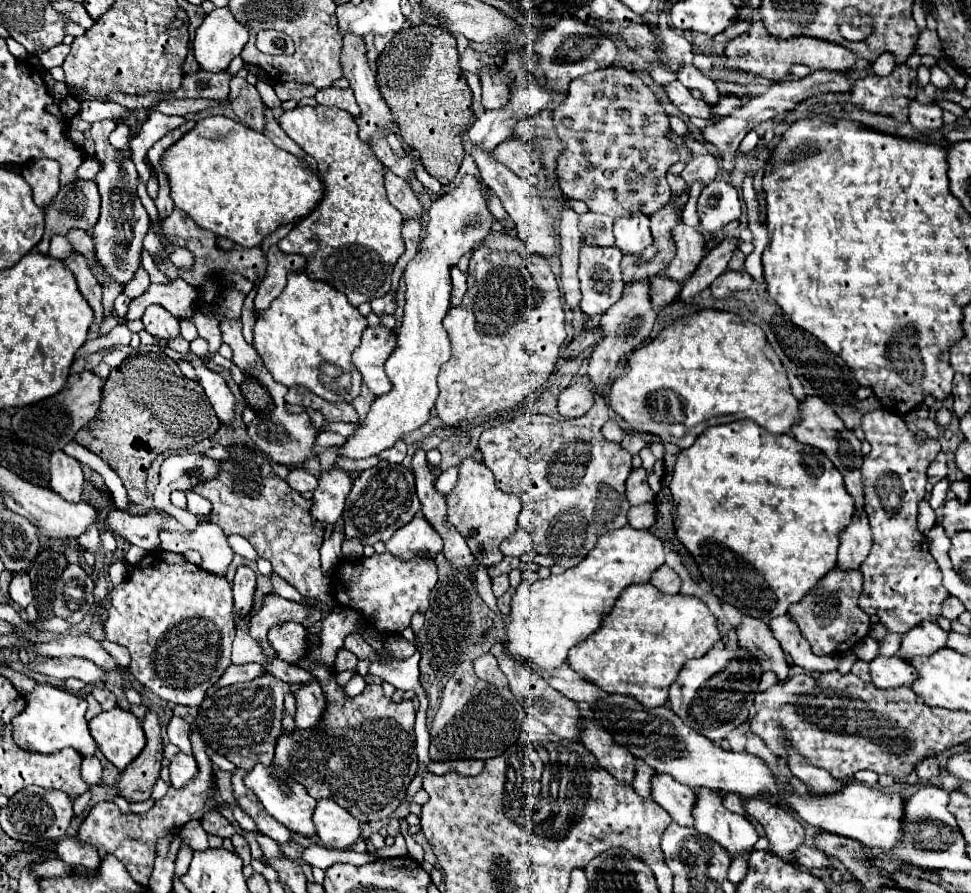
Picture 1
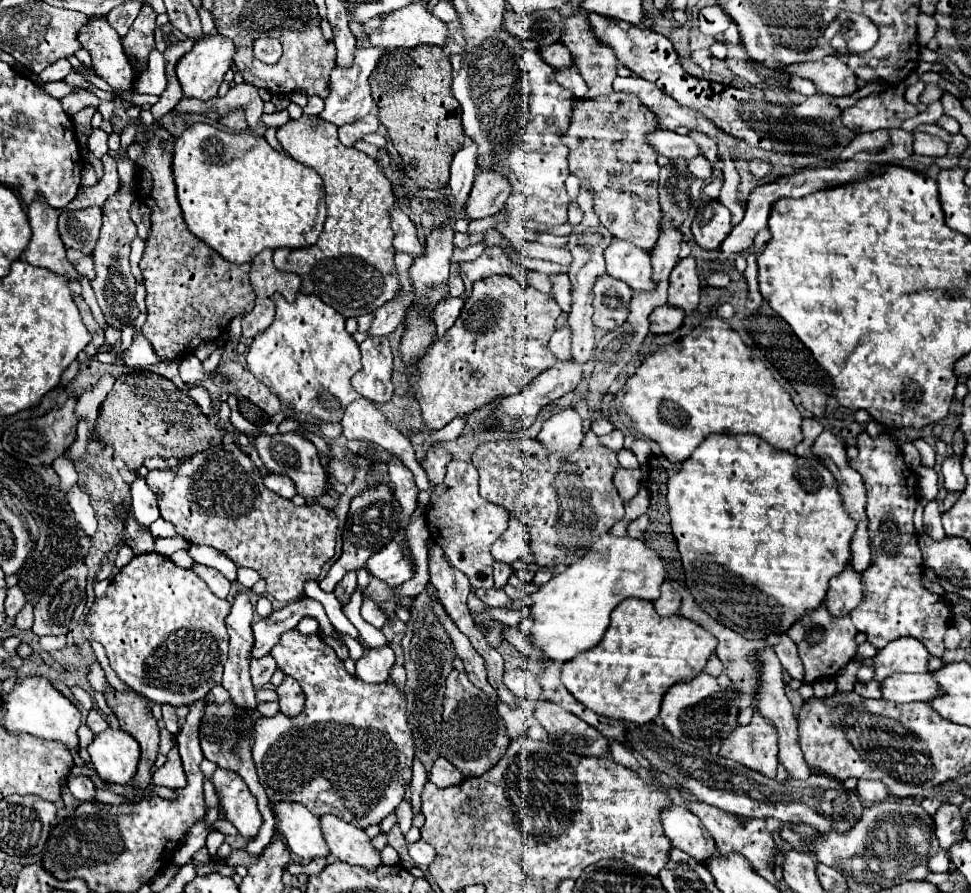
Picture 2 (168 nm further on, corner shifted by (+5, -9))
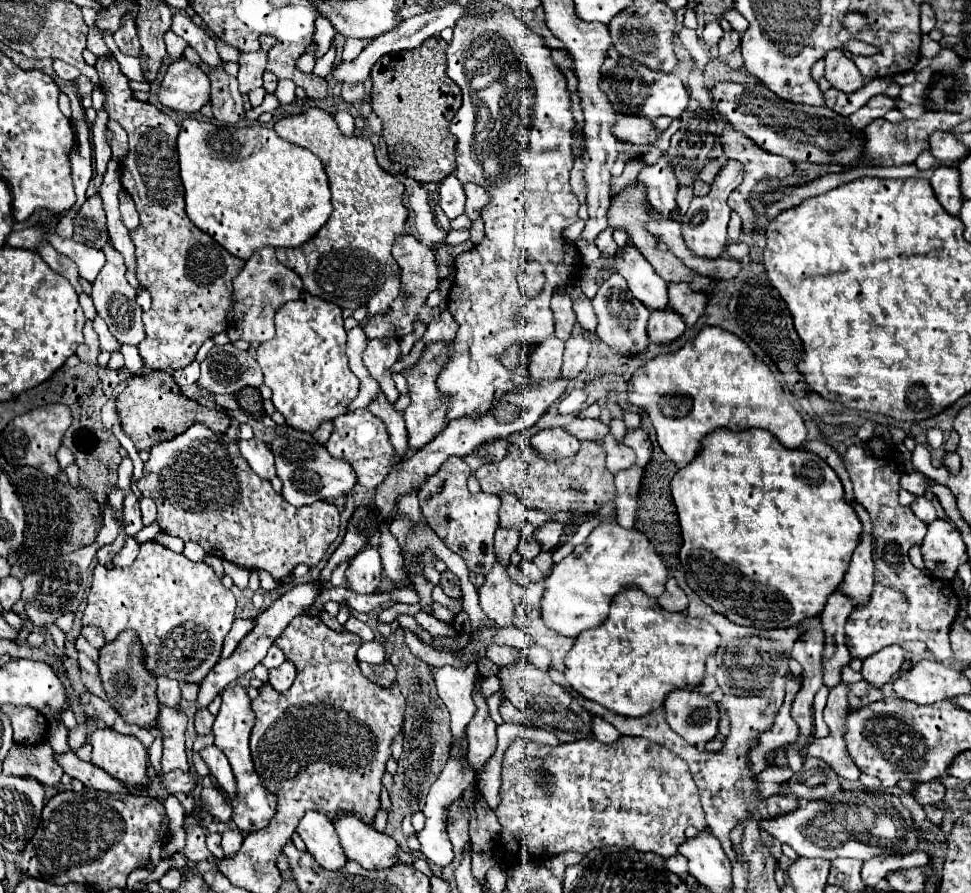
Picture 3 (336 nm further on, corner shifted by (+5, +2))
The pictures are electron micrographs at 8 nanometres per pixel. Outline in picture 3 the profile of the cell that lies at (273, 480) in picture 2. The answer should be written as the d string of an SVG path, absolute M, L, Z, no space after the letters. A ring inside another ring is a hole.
M257 438L239 440L239 450L241 450L243 458L249 462L249 466L251 466L261 478L265 478L265 480L277 478L273 454L271 454L269 446L265 446L261 440L257 440Z

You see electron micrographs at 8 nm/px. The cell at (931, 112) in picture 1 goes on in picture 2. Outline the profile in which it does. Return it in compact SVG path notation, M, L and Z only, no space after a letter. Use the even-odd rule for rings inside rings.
M915 133L915 153L925 157L943 157L947 155L947 143L927 133Z

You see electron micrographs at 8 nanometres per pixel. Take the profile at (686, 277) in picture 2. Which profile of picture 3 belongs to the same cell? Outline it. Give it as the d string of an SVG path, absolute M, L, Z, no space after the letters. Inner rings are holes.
M687 282L669 284L669 308L679 312L687 326L693 326L705 310L705 294L691 288Z

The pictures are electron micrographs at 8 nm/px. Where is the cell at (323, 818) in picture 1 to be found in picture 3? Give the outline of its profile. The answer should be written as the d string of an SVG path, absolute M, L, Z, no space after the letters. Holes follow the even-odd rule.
M339 816L333 820L341 848L349 860L359 862L367 870L391 868L397 862L397 842L377 832L373 826L355 816Z

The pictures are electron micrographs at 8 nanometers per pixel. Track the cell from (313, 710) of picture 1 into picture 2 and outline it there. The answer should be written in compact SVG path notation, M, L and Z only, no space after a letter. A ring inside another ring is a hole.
M285 675L283 683L277 687L277 695L279 695L279 707L285 715L299 715L305 703L303 701L305 695L301 695L301 687L293 677Z

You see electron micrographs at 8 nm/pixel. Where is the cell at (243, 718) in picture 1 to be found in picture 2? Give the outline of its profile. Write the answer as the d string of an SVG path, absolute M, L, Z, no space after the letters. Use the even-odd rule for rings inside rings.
M227 701L221 707L215 705L215 703L209 703L205 717L201 721L201 735L199 735L201 737L201 749L203 749L205 759L217 763L221 769L231 769L231 771L235 771L243 777L249 791L257 799L263 823L269 823L269 821L273 821L273 813L269 809L269 799L267 799L263 787L259 785L257 771L253 767L253 757L251 757L251 741L253 741L251 733L253 733L253 727L255 727L255 717L253 717L253 713L243 713L243 711L239 711L237 707L231 707L231 705L233 705L231 701ZM231 749L235 749L235 753Z

